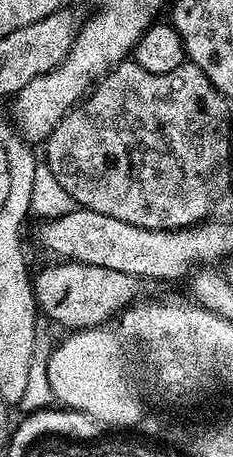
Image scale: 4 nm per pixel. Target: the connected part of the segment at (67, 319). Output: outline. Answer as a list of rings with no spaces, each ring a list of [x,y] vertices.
[[[59,260],[54,264],[56,266],[41,267],[39,274],[37,270],[34,275],[35,304],[56,327],[58,325],[68,326],[66,329],[71,332],[89,330],[92,326],[101,326],[112,321],[142,295],[139,293],[142,292],[143,286],[145,286],[144,279],[137,276],[129,276],[125,272],[113,272],[109,268],[90,266],[84,262],[73,262],[70,260]]]

